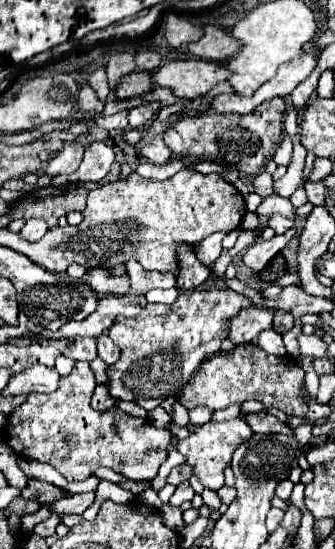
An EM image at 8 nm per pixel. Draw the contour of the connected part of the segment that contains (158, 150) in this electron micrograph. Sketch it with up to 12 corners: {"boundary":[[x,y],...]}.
{"boundary":[[158,135],[140,153],[150,161],[164,165],[172,159],[164,139]]}

